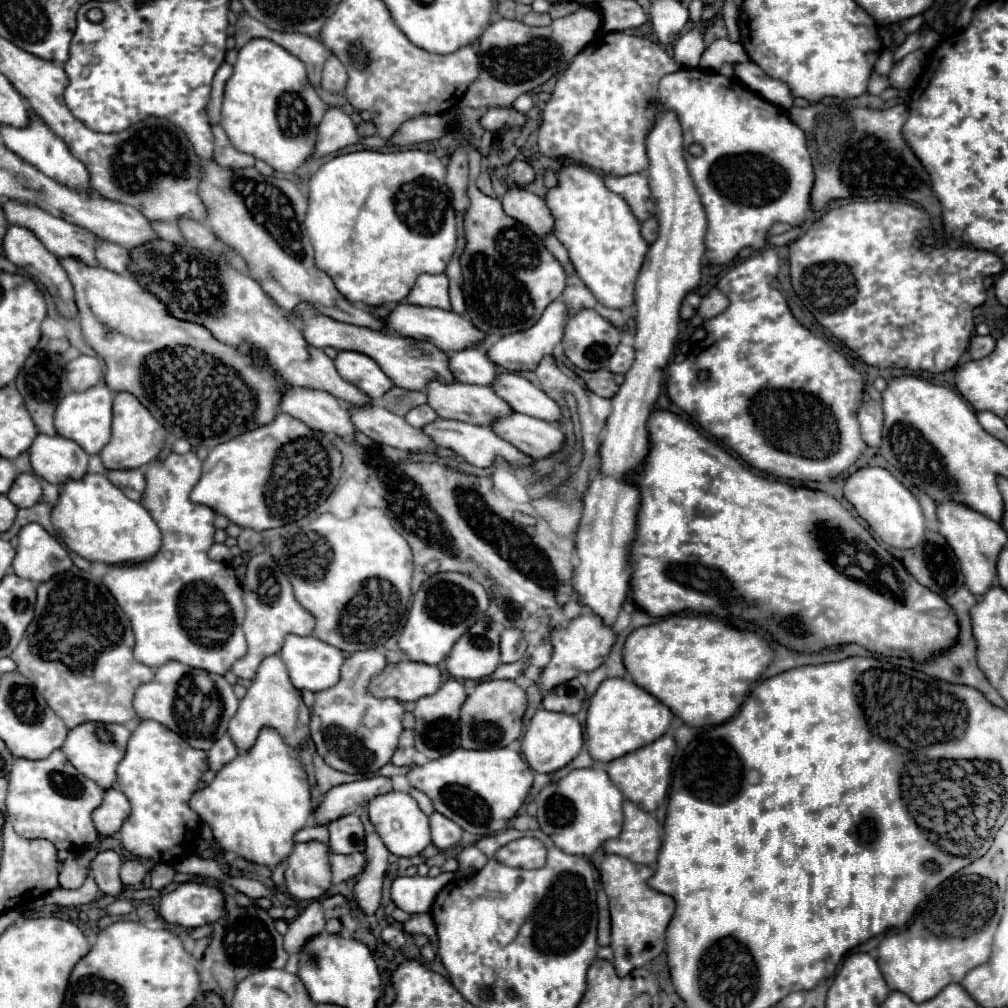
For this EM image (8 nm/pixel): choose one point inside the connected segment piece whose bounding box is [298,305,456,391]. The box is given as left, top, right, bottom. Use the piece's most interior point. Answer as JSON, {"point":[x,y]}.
{"point":[412,364]}

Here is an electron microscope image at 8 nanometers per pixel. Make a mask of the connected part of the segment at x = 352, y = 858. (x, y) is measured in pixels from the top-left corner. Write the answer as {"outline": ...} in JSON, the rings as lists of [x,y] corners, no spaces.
{"outline":[[[330,851],[330,865],[332,865],[332,883],[342,883],[350,877],[356,877],[364,869],[364,855],[336,855]]]}

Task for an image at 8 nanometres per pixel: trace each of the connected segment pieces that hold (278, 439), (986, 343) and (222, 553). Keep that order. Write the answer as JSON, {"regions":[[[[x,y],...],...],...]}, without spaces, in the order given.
{"regions":[[[[278,413],[272,423],[214,447],[190,499],[240,527],[254,531],[282,527],[314,511],[322,493],[324,499],[330,495],[340,479],[340,463],[340,451],[322,439],[322,433],[286,413]]],[[[974,335],[970,339],[970,347],[968,347],[968,353],[972,359],[984,359],[992,353],[992,347],[996,345],[996,341],[988,335],[988,337],[980,337],[980,335]]],[[[214,543],[208,551],[208,557],[212,561],[230,561],[230,551],[226,545],[220,545],[220,543]]]]}

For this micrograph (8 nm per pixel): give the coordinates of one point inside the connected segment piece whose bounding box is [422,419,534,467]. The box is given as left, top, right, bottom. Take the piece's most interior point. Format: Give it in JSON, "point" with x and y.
{"point":[477,444]}

